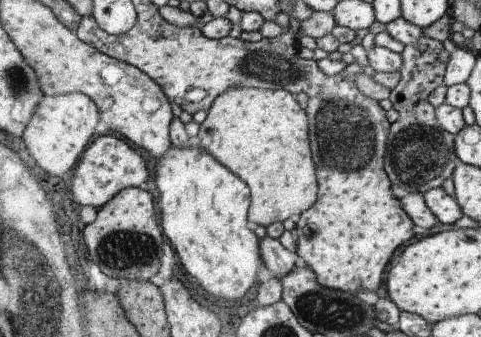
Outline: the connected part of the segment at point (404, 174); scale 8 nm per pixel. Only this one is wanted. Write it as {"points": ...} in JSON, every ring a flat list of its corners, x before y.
{"points":[[422,37,416,43,406,45,401,53,403,63,400,67,400,81,398,85,391,89,389,99,393,103,393,108,398,111,399,116,394,123,391,123,388,132,388,143,386,143,386,153,384,155,385,170,391,181,392,193,402,199,408,193,426,193,430,189,442,187,442,182,451,177,460,159,455,152,455,135,444,131,435,117,435,107,429,102,430,94,439,85,443,84,446,65,449,53,442,46,442,42,426,37]]}

